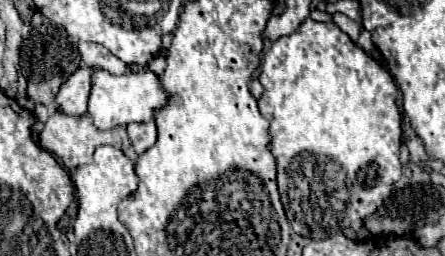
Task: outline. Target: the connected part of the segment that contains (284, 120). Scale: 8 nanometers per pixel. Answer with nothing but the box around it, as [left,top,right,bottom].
[257,18,401,240]

